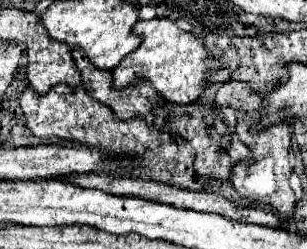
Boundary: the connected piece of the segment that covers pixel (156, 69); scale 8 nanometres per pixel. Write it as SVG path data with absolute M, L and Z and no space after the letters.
M155 18L147 22L137 22L131 30L133 34L143 38L139 48L125 56L117 64L117 68L111 70L115 90L125 90L129 86L137 86L139 82L143 82L151 84L163 96L163 100L171 104L191 104L197 102L197 98L203 92L203 84L207 80L205 72L209 68L221 68L221 64L217 64L207 54L203 42L195 38L191 32L181 30L173 20Z

